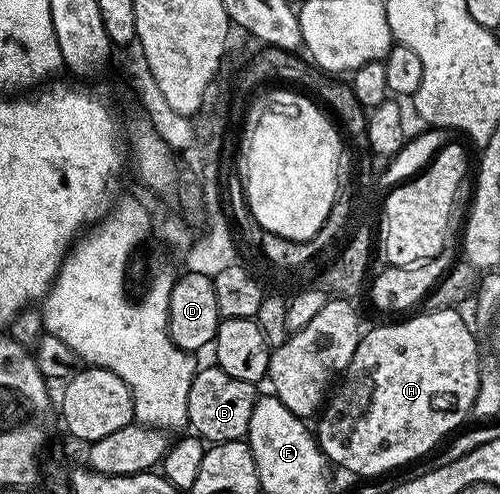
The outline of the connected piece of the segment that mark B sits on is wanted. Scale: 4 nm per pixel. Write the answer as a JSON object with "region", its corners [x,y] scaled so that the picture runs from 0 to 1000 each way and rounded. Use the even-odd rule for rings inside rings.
{"region":[[[436,743],[400,745],[378,783],[374,858],[388,883],[414,897],[484,893],[498,872],[498,840],[514,810],[512,781],[490,767],[466,767]]]}

